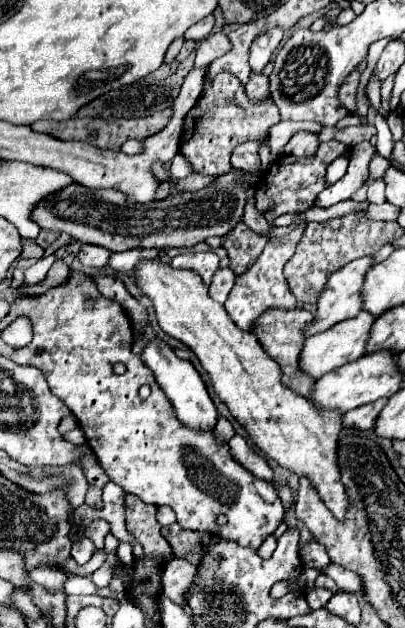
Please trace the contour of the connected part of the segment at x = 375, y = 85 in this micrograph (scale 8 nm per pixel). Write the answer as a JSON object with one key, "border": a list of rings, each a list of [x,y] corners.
{"border":[[[371,76],[367,85],[367,96],[370,105],[376,108],[379,114],[387,118],[388,112],[381,107],[381,81],[374,76]]]}

